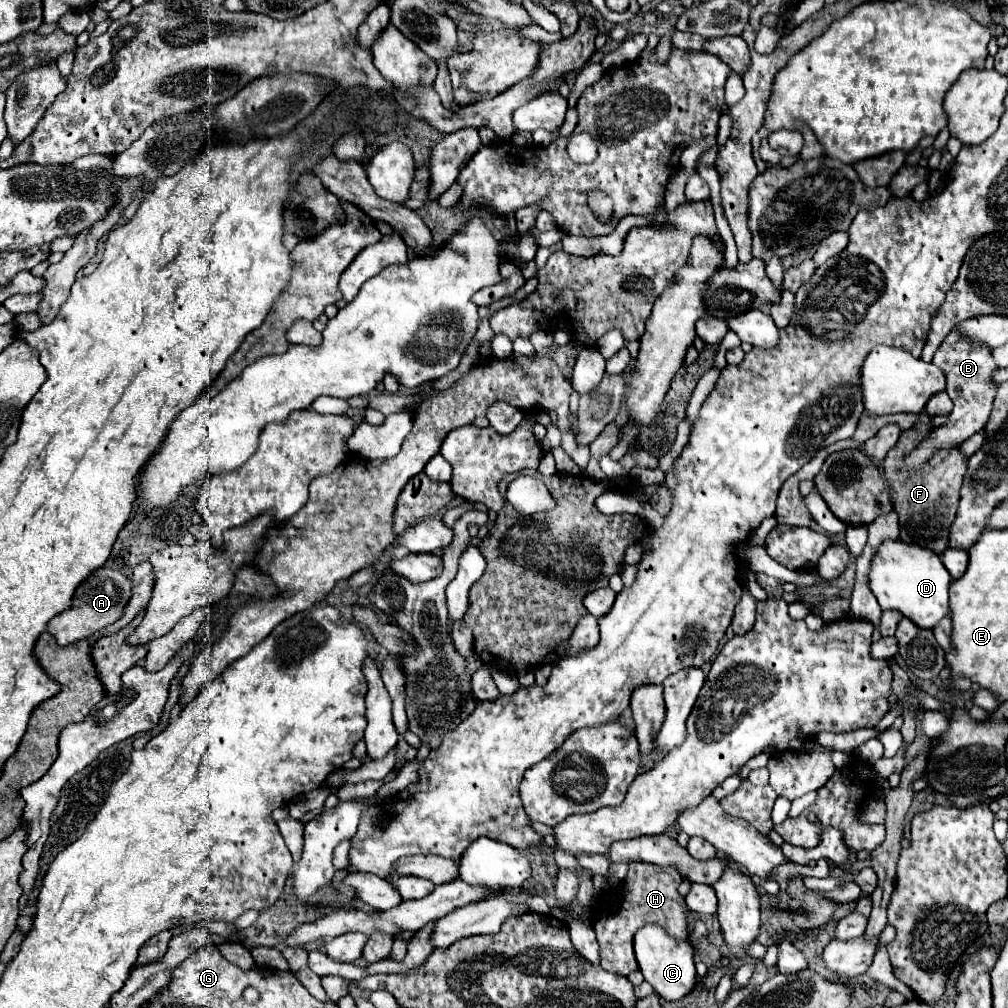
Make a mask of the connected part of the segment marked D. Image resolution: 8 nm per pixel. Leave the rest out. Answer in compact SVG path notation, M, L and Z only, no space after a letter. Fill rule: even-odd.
M901 540L883 542L871 562L869 586L879 600L879 606L883 610L901 612L925 630L935 628L937 622L951 614L947 598L949 584L951 576L935 552L927 552L927 548L919 548L913 544L903 544Z

